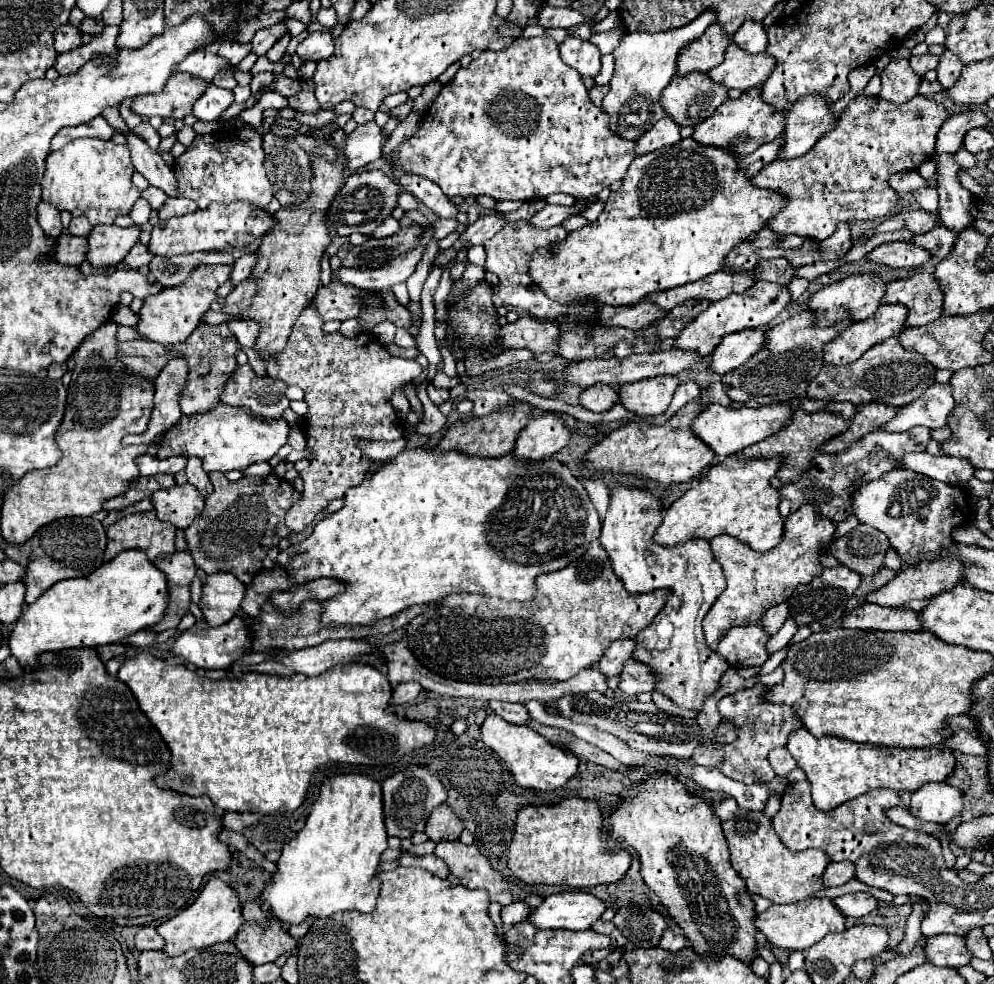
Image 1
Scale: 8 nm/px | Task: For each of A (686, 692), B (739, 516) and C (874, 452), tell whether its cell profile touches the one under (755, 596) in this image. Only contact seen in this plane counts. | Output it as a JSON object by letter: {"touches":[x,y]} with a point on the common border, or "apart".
{"A":{"touches":[716,597]},"B":{"touches":[749,545]},"C":{"touches":[817,512]}}

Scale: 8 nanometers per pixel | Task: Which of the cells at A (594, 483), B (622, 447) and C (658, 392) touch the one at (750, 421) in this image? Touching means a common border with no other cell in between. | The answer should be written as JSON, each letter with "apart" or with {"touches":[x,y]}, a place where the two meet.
{"A":"apart","B":{"touches":[700,438]},"C":"apart"}

